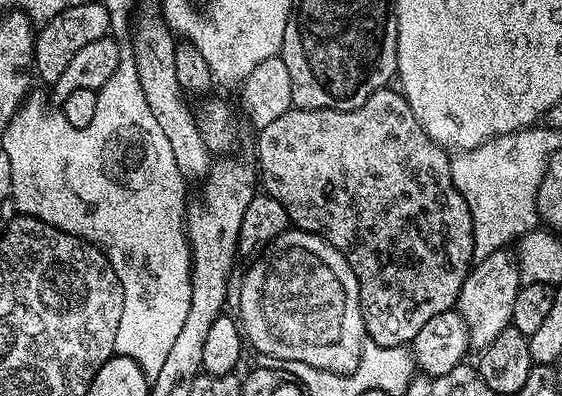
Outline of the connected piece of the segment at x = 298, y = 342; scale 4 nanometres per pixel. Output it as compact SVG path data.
M291 227L288 228L286 233L276 237L268 245L265 252L262 255L256 256L252 261L255 262L248 267L247 274L244 275L243 282L239 285L239 313L237 312L237 320L241 326L241 332L246 344L250 348L252 345L257 352L264 353L265 356L272 357L275 361L296 361L296 366L308 365L314 369L319 369L323 373L352 373L357 367L357 363L361 363L363 342L368 340L368 336L365 331L365 323L363 322L361 303L359 302L359 284L347 260L325 238L318 237L316 233L306 233L304 229Z

